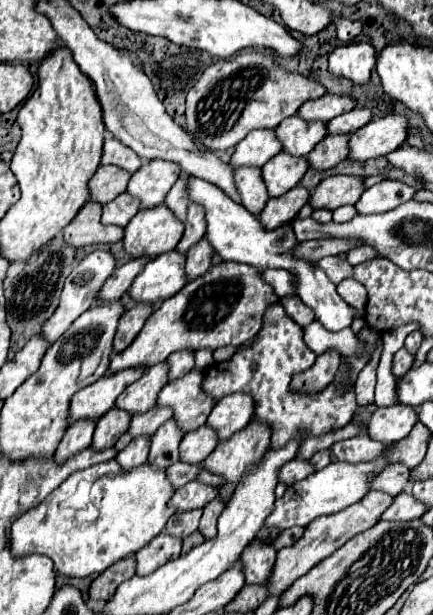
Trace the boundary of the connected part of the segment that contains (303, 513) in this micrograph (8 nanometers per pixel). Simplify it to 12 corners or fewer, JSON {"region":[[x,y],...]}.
{"region":[[330,463],[276,499],[266,529],[308,527],[368,493],[386,465]]}

